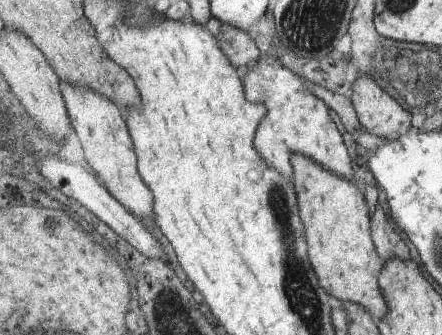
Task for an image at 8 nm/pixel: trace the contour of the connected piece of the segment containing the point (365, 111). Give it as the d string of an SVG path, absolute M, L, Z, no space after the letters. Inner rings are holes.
M359 74L353 82L353 100L356 112L364 129L374 136L395 139L404 136L413 129L412 113L404 107L393 95L388 94L378 82L372 80L368 74Z

